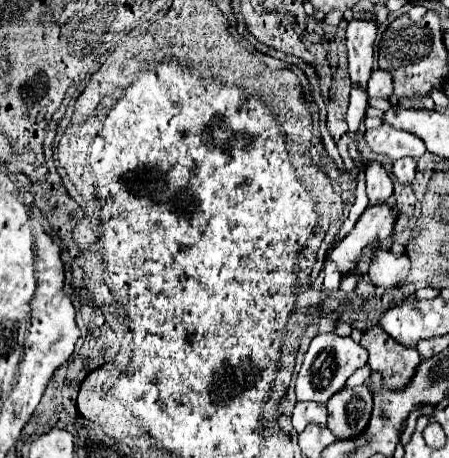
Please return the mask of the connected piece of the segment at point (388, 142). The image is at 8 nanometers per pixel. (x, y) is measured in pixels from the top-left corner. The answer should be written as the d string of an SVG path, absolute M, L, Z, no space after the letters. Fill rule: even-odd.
M383 123L377 129L367 129L365 139L367 139L367 145L371 147L371 151L375 151L377 155L383 155L391 161L397 161L403 157L417 159L423 155L423 141L417 135L393 129L387 123Z

